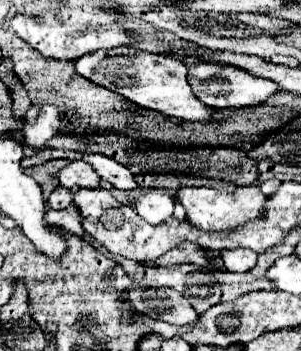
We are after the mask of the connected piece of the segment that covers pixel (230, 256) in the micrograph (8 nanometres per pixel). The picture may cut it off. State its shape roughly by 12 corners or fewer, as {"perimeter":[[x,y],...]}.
{"perimeter":[[225,249],[221,259],[229,271],[251,271],[257,253]]}

